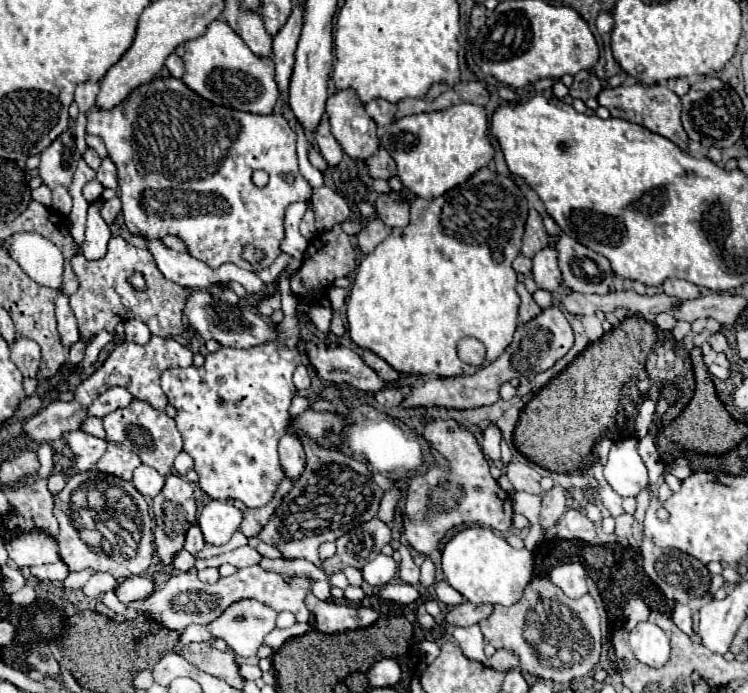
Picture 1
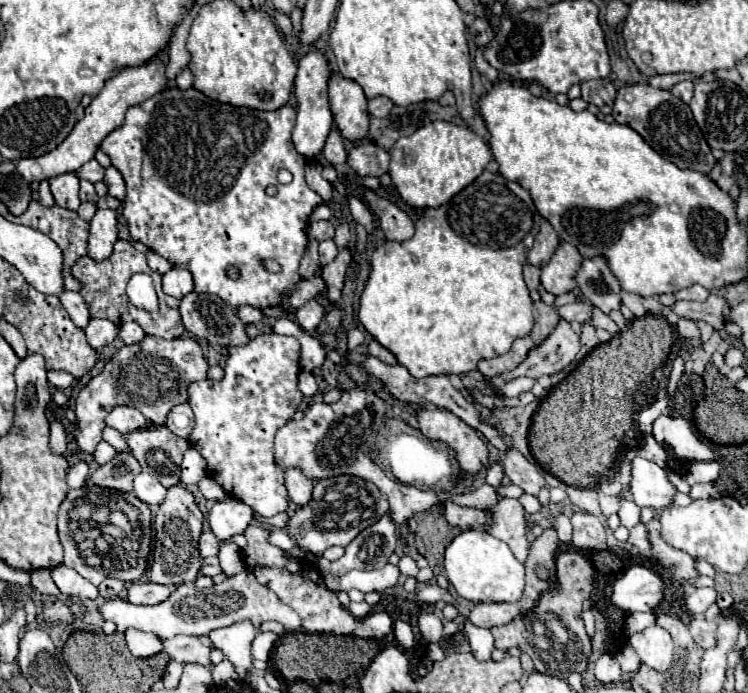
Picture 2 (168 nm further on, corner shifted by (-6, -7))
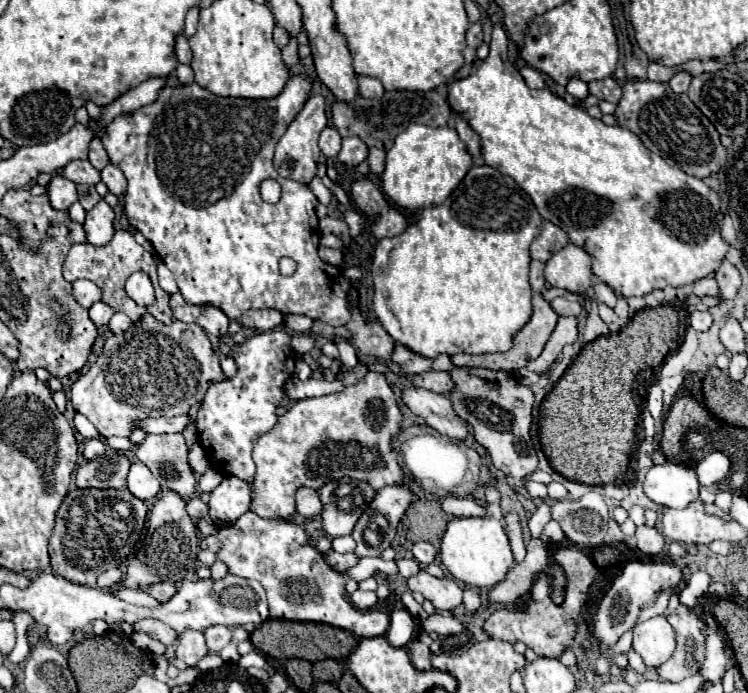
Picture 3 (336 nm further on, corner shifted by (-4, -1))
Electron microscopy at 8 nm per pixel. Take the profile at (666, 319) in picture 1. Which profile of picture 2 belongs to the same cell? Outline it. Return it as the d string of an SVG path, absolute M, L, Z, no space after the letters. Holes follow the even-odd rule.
M682 318L682 320L676 324L676 328L678 328L678 334L680 334L682 338L700 338L700 330L698 330L698 326L696 326L694 320Z

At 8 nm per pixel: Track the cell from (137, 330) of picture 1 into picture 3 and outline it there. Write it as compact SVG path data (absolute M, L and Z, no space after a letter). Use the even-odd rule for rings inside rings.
M116 312L114 316L112 316L112 320L110 320L110 330L114 332L114 334L122 334L122 332L126 332L130 326L132 326L134 322L124 314L124 312Z

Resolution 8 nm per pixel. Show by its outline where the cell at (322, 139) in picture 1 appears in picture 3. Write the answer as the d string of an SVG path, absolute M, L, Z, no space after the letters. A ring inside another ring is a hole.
M326 126L322 130L322 134L320 134L320 150L322 150L324 156L328 156L328 158L336 156L340 152L340 142L342 142L342 138L334 128Z

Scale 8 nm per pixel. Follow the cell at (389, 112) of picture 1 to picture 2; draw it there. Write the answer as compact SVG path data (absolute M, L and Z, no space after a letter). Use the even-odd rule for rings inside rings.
M376 96L376 98L368 100L368 110L370 110L370 114L372 114L372 116L378 116L378 118L388 116L388 112L390 112L392 106L394 106L392 100L386 98L386 96Z

